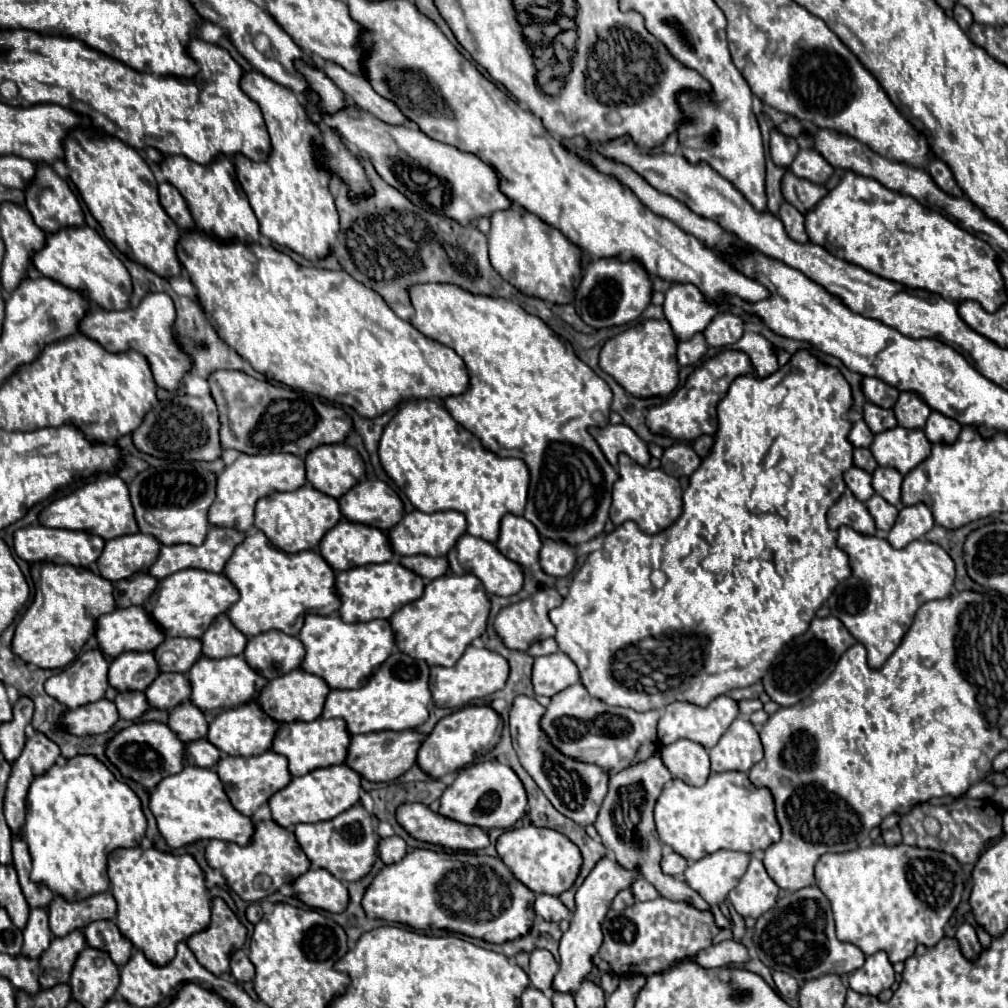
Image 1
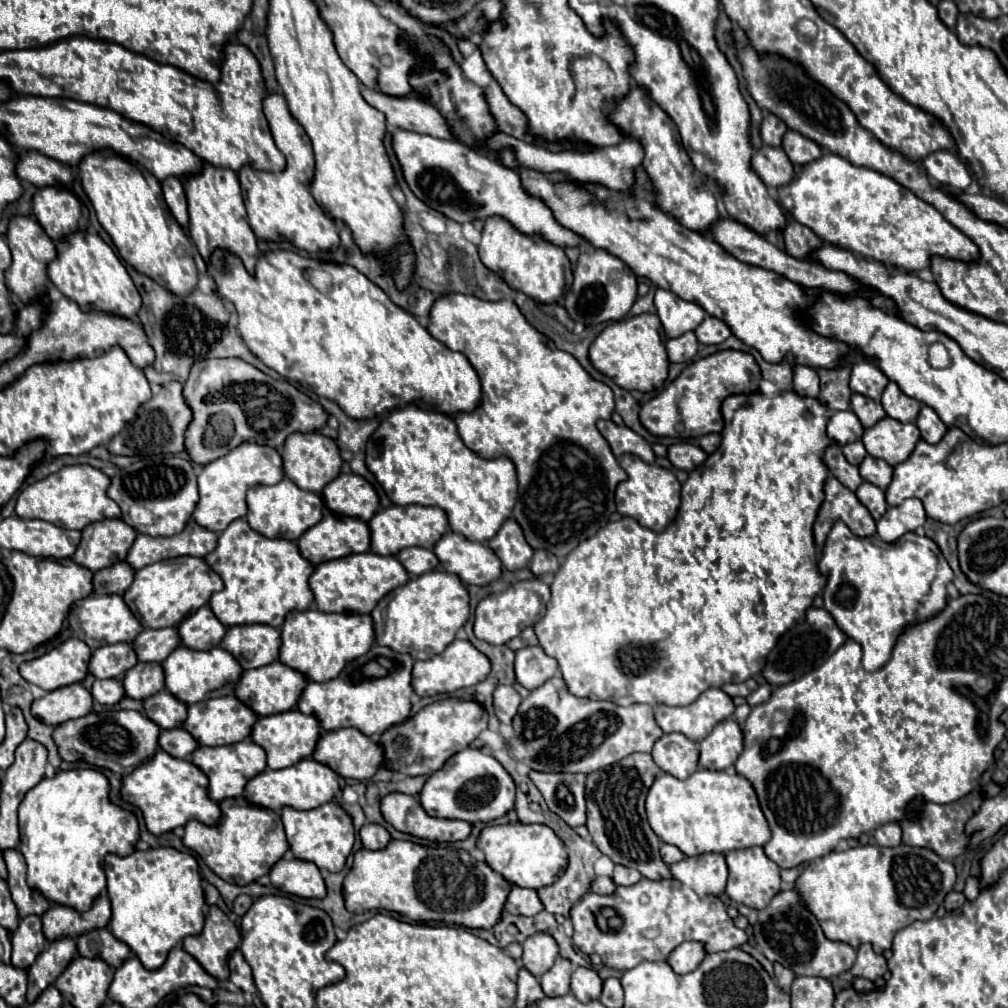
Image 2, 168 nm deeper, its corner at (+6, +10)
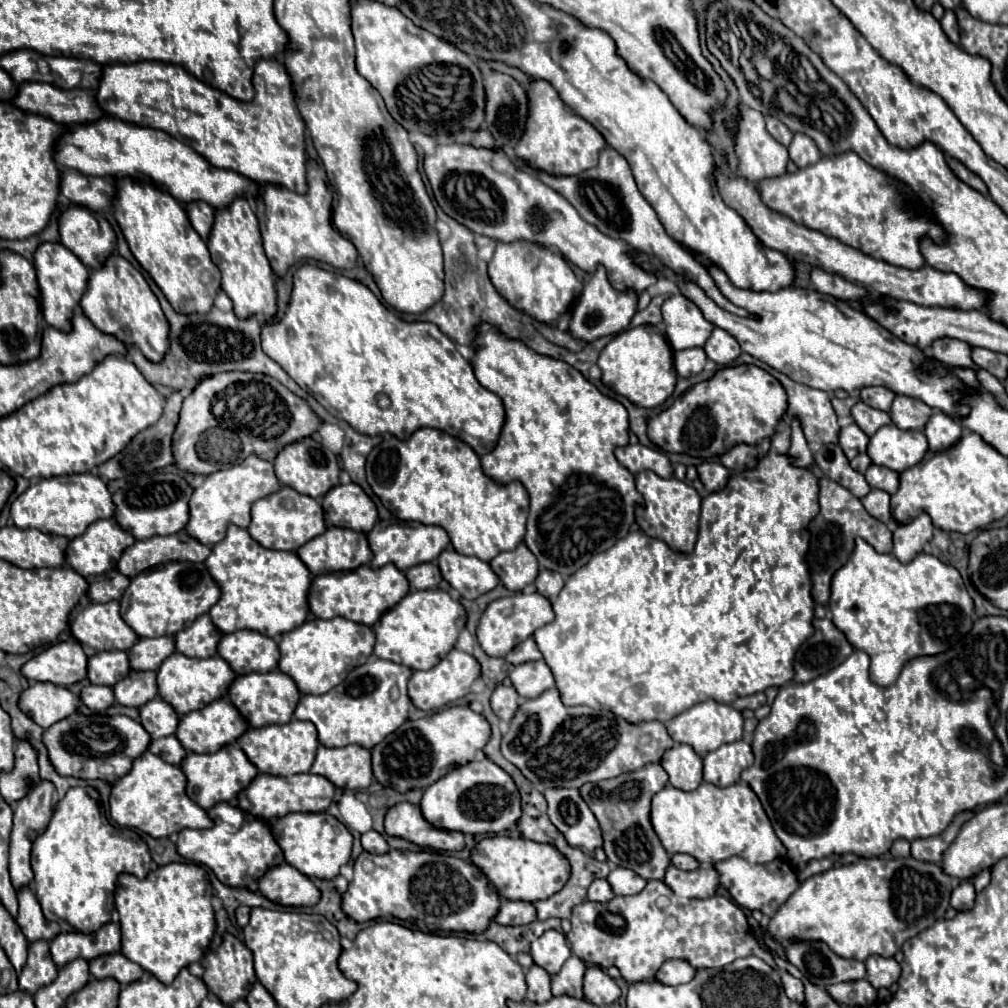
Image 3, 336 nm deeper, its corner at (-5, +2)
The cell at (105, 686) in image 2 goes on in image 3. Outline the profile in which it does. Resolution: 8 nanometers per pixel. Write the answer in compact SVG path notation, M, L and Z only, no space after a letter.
M87 685L81 689L79 699L85 707L93 711L105 711L115 703L115 697L111 693L111 687L101 687L101 685Z

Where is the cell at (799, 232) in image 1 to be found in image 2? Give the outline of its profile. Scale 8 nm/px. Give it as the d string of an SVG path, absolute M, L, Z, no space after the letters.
M784 211L784 215L788 219L786 227L782 229L784 243L786 243L786 251L792 257L806 259L808 251L812 251L816 245L822 245L822 241L820 241L820 237L812 229L808 229L808 227L800 225L796 219L792 219L792 215L788 211Z

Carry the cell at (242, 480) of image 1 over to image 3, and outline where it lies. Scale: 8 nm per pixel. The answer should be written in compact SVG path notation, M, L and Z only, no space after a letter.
M255 455L247 457L239 465L211 473L205 477L203 485L199 485L193 491L193 495L189 499L189 523L185 527L185 533L203 545L215 545L215 541L219 541L219 537L223 537L223 529L227 529L227 525L233 523L233 525L245 529L251 523L251 505L257 499L263 499L263 497L279 491L279 487L281 485L275 477L273 463L263 461Z

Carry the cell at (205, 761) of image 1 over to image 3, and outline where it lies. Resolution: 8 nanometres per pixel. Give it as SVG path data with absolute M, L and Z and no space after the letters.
M175 735L169 737L161 737L161 739L151 739L147 751L159 755L163 761L179 765L179 761L185 757L185 749L179 745L179 741L175 741Z

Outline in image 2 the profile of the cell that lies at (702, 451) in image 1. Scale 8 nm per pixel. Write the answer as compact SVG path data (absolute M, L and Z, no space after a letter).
M708 433L708 435L702 435L702 437L698 439L698 445L700 445L706 453L714 453L714 449L718 447L718 443L720 443L720 435L718 435L718 433Z

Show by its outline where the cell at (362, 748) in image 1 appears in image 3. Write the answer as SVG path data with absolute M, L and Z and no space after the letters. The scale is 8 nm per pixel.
M319 745L311 771L323 775L337 789L365 789L373 781L371 753L359 745L329 749Z

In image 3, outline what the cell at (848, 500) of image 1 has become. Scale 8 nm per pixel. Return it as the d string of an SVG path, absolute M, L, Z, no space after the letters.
M819 477L819 513L815 519L805 529L809 533L809 551L807 551L807 565L811 573L811 597L815 603L827 607L829 603L829 589L831 589L831 579L839 567L843 567L855 549L855 539L867 539L869 545L875 547L879 553L891 553L893 551L893 533L891 529L871 517L861 501L851 495L845 487L839 483L831 481L829 477Z

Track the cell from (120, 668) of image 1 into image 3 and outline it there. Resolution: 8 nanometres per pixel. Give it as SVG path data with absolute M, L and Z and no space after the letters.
M101 651L87 659L87 679L95 685L113 687L129 673L129 659L125 651Z

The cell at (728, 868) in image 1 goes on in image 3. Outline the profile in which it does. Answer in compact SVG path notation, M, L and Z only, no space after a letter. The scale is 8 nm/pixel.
M669 865L663 877L663 883L679 897L711 897L719 887L719 875L713 867L699 867L695 871L675 869Z

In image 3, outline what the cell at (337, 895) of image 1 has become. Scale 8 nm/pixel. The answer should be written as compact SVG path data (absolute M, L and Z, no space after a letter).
M287 863L271 867L263 877L259 877L257 885L263 897L285 907L315 905L321 897L315 883Z

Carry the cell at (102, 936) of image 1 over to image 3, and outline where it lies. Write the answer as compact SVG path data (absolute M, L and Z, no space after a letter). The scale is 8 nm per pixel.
M113 953L113 955L101 955L89 963L89 971L95 979L107 979L113 977L121 985L135 983L143 979L143 969L129 961L123 953Z

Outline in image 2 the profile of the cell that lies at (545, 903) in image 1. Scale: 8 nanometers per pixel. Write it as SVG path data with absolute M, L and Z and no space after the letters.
M512 887L508 901L506 901L506 911L514 915L536 915L544 911L544 903L540 901L536 889Z

